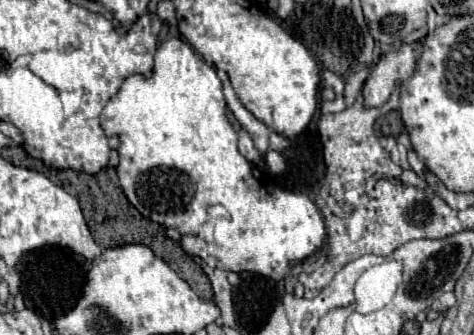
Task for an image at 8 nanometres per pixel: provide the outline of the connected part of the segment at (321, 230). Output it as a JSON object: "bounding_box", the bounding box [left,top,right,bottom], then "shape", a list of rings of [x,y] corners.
{"bounding_box":[100,37,326,279],"shape":[[[170,37],[166,41],[160,43],[156,55],[154,55],[154,67],[152,67],[152,75],[150,77],[144,77],[144,75],[130,75],[120,91],[106,103],[106,107],[102,109],[102,115],[100,115],[100,123],[102,123],[102,129],[106,133],[106,137],[118,137],[120,139],[120,147],[118,147],[118,155],[120,155],[120,163],[116,167],[118,171],[118,179],[120,179],[120,185],[124,189],[124,195],[128,197],[128,201],[146,217],[146,219],[152,219],[164,227],[174,227],[178,229],[182,235],[198,235],[202,241],[196,241],[196,243],[188,243],[188,255],[192,257],[200,257],[206,265],[210,267],[220,267],[224,271],[234,271],[234,273],[242,273],[242,271],[256,271],[258,275],[264,275],[264,277],[272,277],[272,279],[284,279],[290,269],[292,269],[292,263],[298,263],[306,257],[310,257],[314,251],[318,251],[322,245],[324,245],[324,239],[326,239],[326,225],[324,225],[324,219],[318,211],[318,207],[310,201],[308,195],[304,193],[294,193],[294,191],[286,191],[286,189],[280,189],[276,187],[264,173],[262,169],[258,169],[256,165],[250,165],[240,153],[238,153],[238,135],[236,131],[232,129],[228,117],[226,117],[226,101],[224,101],[224,95],[222,95],[222,83],[216,75],[216,69],[206,65],[206,61],[182,39],[176,39],[176,37]]]}

